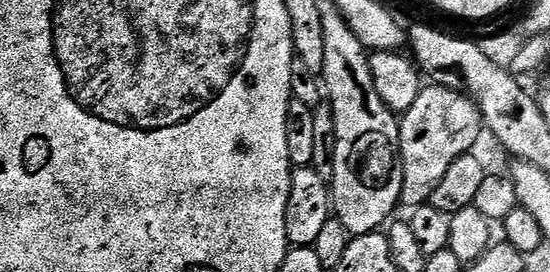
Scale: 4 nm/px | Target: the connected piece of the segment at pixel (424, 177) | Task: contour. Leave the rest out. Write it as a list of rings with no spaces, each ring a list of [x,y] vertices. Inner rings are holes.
[[[426,85],[421,88],[422,92],[416,97],[409,109],[401,112],[398,128],[400,129],[400,141],[398,150],[400,159],[410,159],[410,183],[414,187],[426,187],[429,192],[433,192],[444,181],[444,173],[459,159],[461,155],[471,154],[475,150],[478,138],[484,135],[481,111],[474,100],[461,90],[453,91],[450,87],[435,87]]]

